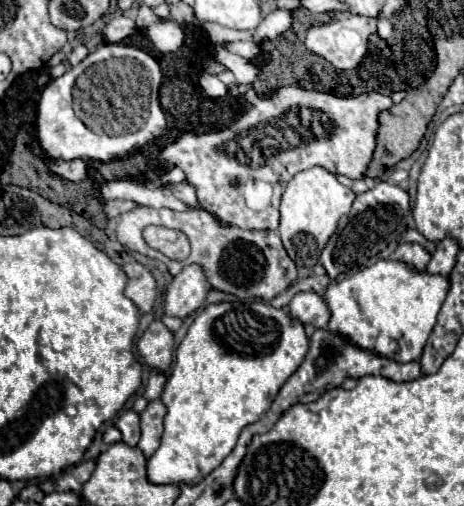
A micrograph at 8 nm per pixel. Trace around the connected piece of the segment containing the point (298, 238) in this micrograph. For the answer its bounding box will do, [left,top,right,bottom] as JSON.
[279,167,355,269]

